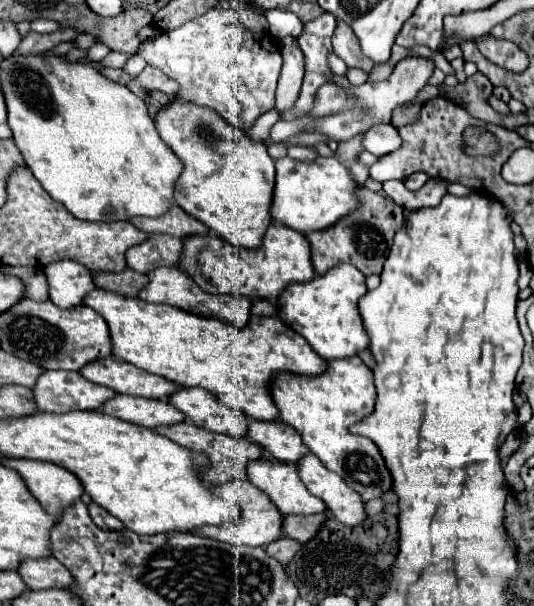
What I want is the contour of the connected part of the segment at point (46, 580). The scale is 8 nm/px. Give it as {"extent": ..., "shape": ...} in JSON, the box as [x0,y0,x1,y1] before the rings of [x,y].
{"extent":[19,558,73,590],"shape":[[[55,558],[45,560],[25,560],[19,570],[23,582],[29,590],[51,590],[51,588],[71,588],[73,576],[71,572]]]}

